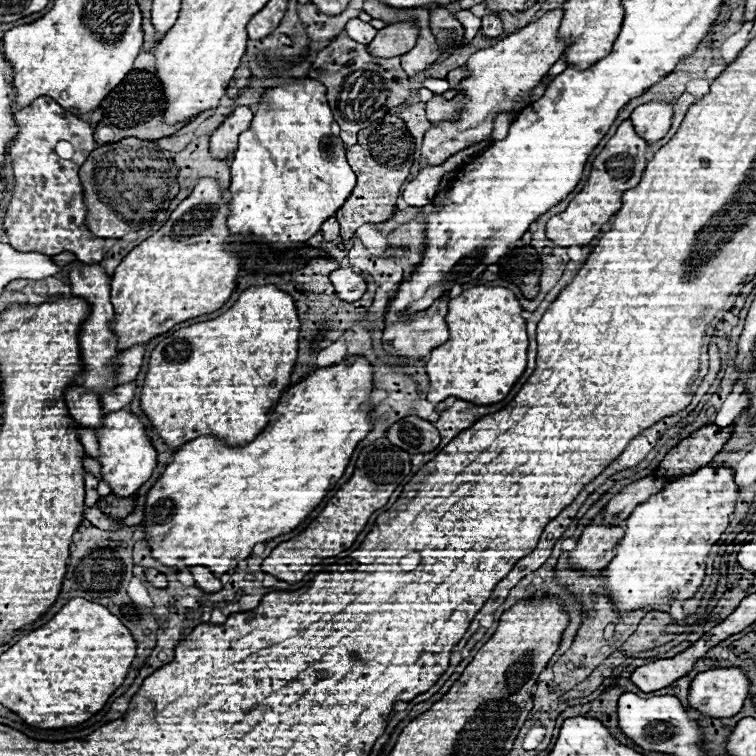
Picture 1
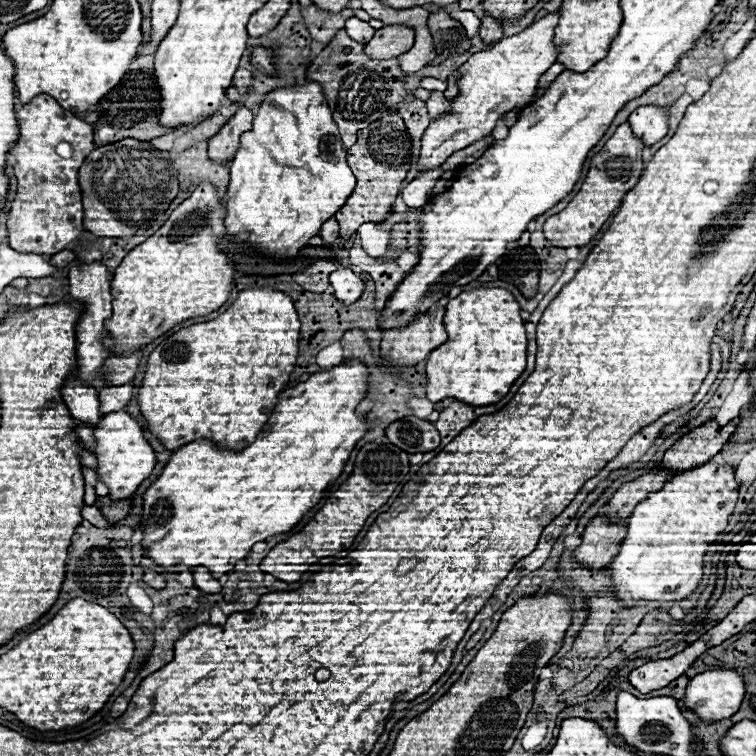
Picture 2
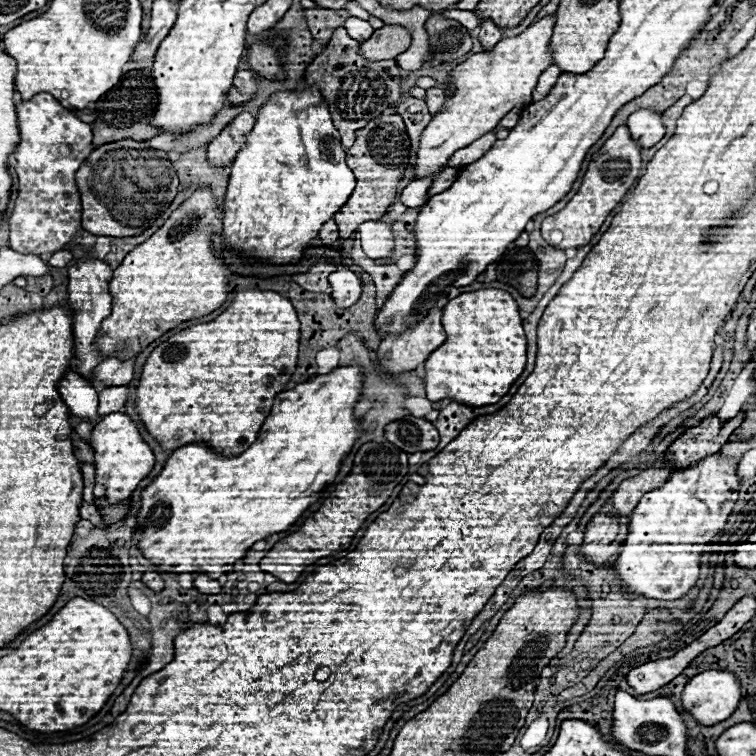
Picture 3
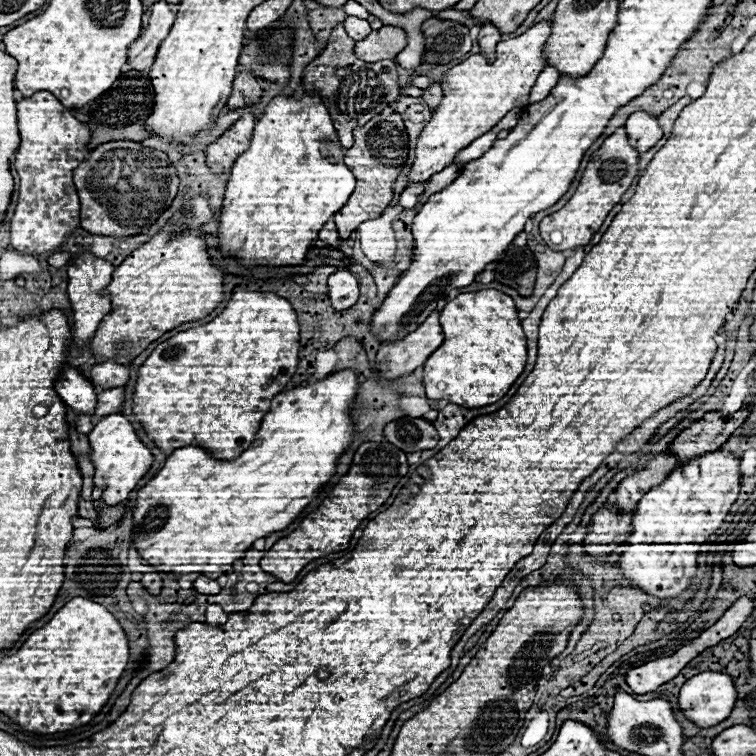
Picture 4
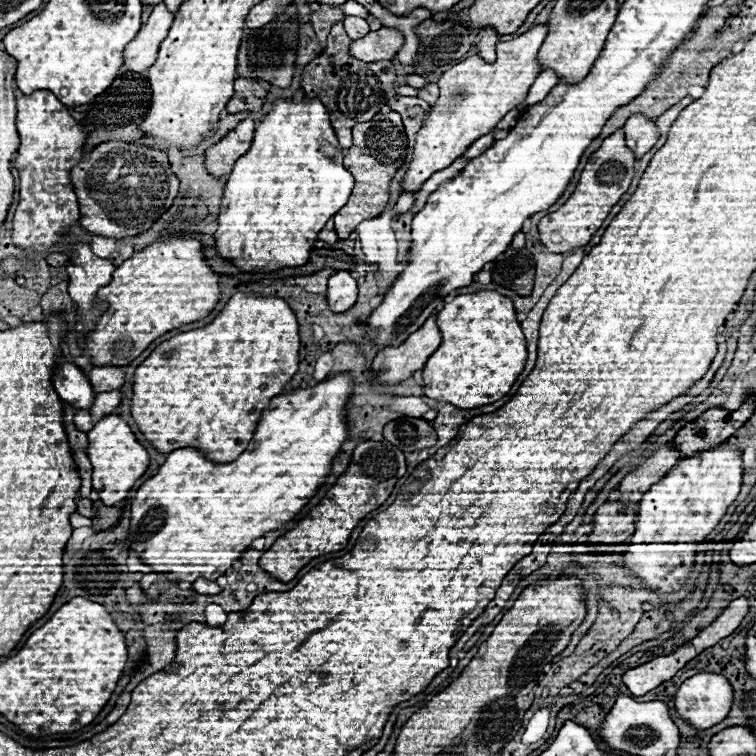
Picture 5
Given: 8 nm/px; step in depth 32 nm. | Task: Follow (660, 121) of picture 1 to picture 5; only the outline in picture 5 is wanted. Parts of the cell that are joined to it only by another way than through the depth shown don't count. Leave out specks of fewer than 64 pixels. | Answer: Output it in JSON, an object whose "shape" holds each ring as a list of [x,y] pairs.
{"shape":[[[642,114],[630,116],[628,122],[624,124],[624,134],[628,136],[628,146],[632,150],[636,150],[636,156],[644,156],[644,152],[648,152],[656,140],[660,138],[660,132],[656,128],[656,120],[650,120]]]}

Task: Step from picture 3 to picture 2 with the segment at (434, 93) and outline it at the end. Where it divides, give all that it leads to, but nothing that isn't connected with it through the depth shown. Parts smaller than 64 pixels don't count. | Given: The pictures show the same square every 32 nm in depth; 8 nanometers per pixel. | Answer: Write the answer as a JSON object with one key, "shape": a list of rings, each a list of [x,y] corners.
{"shape":[[[430,92],[430,100],[426,104],[428,104],[428,116],[430,116],[430,120],[438,120],[440,116],[452,112],[452,104],[450,104],[450,100],[444,98],[442,92],[440,94],[438,92]]]}

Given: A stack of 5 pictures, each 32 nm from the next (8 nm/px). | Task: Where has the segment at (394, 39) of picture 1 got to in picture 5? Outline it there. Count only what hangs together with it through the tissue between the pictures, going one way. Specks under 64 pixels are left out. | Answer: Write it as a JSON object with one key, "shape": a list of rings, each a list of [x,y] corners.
{"shape":[[[380,28],[360,40],[354,40],[350,52],[358,60],[378,62],[378,60],[392,60],[402,46],[404,46],[404,36],[400,30]]]}

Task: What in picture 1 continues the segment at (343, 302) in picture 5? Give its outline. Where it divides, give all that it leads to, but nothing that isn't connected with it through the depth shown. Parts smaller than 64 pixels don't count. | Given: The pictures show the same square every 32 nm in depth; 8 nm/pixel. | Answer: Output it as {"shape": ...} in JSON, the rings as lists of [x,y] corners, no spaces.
{"shape":[[[338,268],[330,274],[330,280],[336,288],[336,294],[342,300],[358,300],[366,292],[366,280],[362,274],[354,272],[352,268]]]}

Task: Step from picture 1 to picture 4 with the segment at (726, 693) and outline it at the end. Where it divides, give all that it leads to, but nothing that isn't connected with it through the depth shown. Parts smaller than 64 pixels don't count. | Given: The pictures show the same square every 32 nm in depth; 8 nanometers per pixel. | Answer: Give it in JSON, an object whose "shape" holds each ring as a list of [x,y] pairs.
{"shape":[[[702,672],[686,680],[680,690],[678,706],[696,726],[708,728],[726,720],[736,704],[736,686],[730,674]]]}

